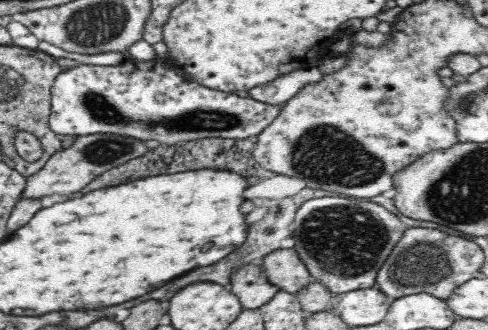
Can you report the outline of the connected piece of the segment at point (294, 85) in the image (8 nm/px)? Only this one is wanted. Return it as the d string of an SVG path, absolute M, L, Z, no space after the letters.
M318 68L312 70L295 70L291 74L281 76L269 84L263 86L255 86L251 90L247 90L248 96L269 105L278 105L285 103L289 98L295 96L303 86L319 82L323 78Z

